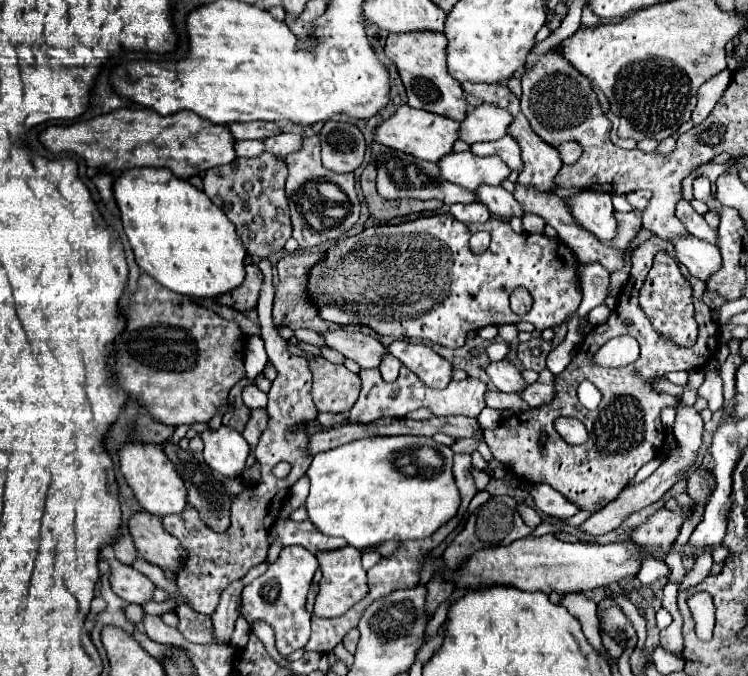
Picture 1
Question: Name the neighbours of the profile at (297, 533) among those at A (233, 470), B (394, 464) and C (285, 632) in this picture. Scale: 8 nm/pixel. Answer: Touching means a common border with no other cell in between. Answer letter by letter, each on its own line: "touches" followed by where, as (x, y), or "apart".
A: apart
B: touches (324, 533)
C: touches (302, 547)

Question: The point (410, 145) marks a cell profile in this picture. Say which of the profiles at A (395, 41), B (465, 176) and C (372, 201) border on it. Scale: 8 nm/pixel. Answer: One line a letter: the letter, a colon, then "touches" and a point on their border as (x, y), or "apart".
A: touches (432, 112)
B: touches (444, 155)
C: apart

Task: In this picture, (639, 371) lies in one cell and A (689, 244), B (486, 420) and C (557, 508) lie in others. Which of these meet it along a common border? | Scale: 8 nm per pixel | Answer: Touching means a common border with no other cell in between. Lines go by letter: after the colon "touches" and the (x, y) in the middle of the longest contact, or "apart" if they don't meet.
A: touches (672, 248)
B: touches (495, 427)
C: touches (560, 493)

